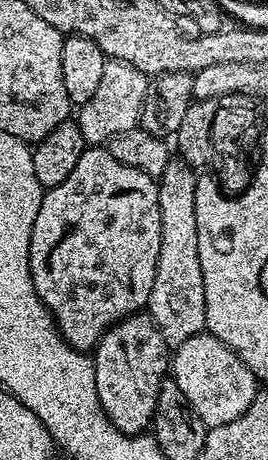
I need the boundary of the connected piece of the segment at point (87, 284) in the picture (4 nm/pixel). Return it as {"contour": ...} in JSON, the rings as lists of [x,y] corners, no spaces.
{"contour":[[[85,148],[71,175],[59,187],[44,190],[35,227],[31,227],[31,279],[71,348],[96,350],[111,326],[148,306],[160,234],[157,181],[119,163],[108,148]]]}

